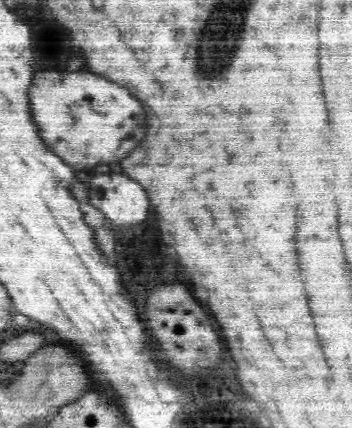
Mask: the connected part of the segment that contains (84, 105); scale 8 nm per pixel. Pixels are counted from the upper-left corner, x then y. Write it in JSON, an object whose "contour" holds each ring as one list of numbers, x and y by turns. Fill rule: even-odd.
{"contour":[[42,70,31,74,27,93,31,122,39,138,79,175,96,164,109,165,126,157,146,132,142,104,128,90,90,72,60,74]]}

